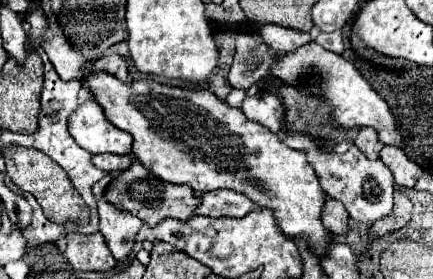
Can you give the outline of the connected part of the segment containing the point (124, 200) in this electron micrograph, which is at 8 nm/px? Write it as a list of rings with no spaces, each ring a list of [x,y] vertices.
[[[134,161],[126,171],[122,171],[120,175],[116,175],[112,179],[112,183],[106,187],[104,197],[106,197],[108,203],[118,205],[118,209],[140,217],[150,227],[158,225],[160,221],[164,221],[168,217],[188,221],[188,219],[194,217],[192,209],[196,209],[196,205],[200,205],[200,199],[194,195],[192,187],[188,187],[188,185],[172,185],[172,183],[160,181],[158,177],[148,173],[146,167],[140,165],[138,161]]]

